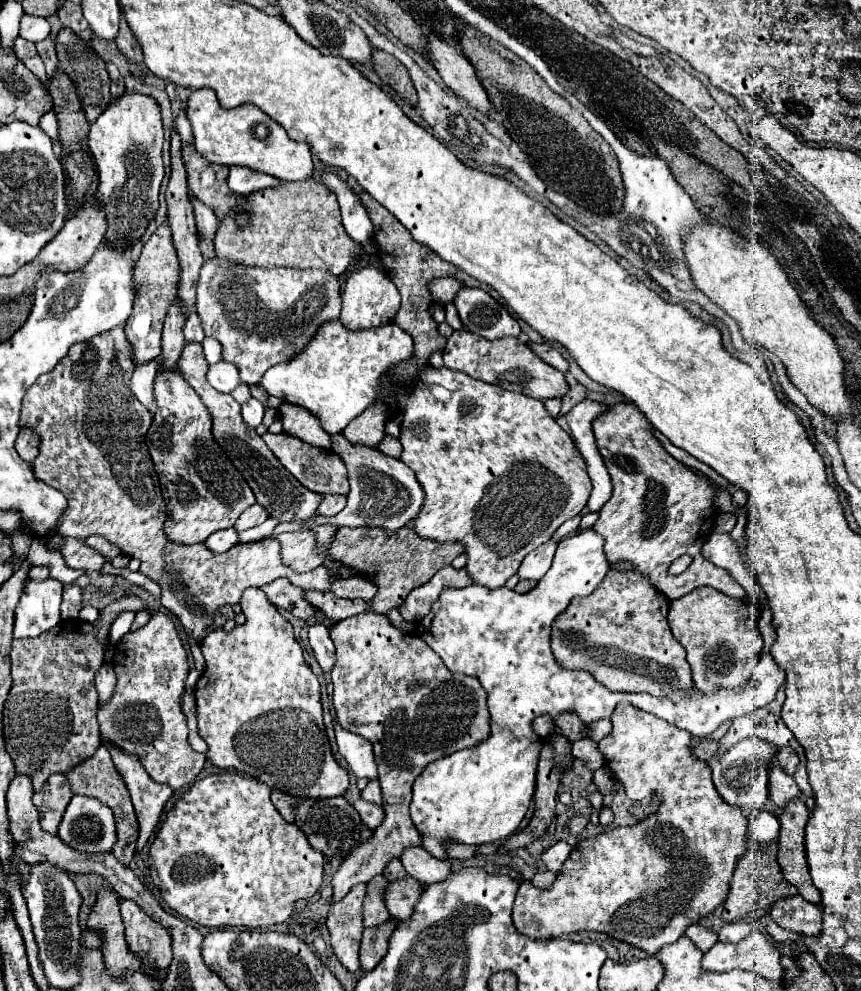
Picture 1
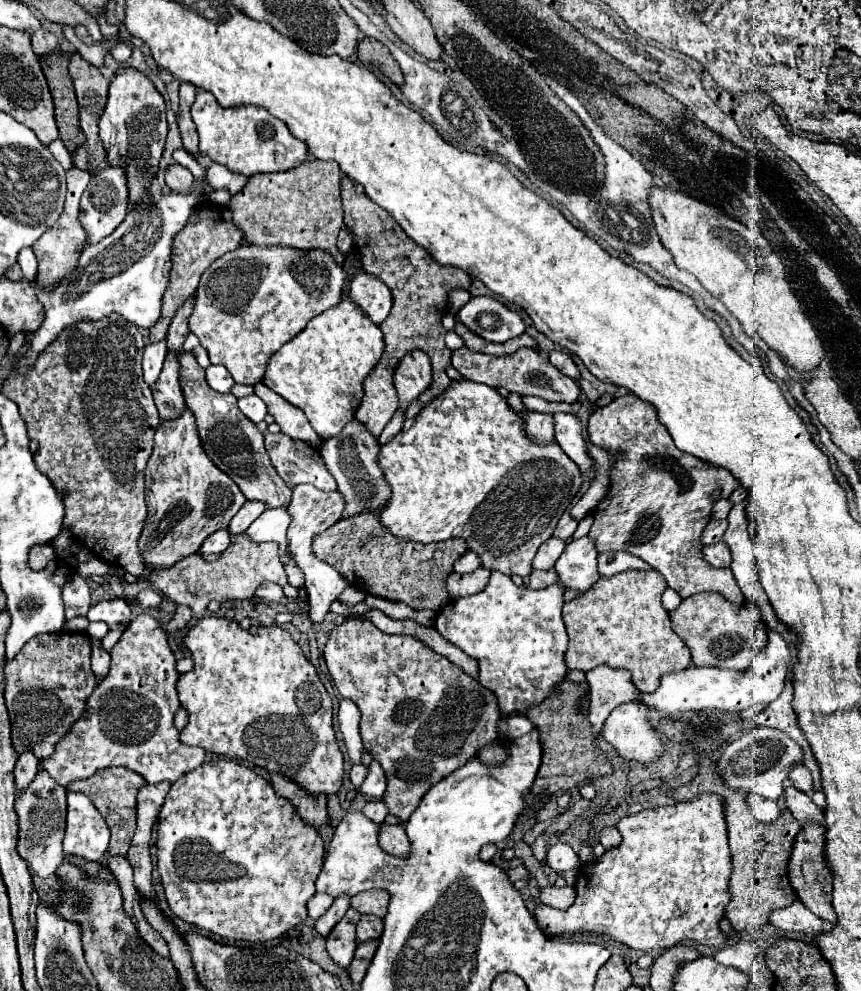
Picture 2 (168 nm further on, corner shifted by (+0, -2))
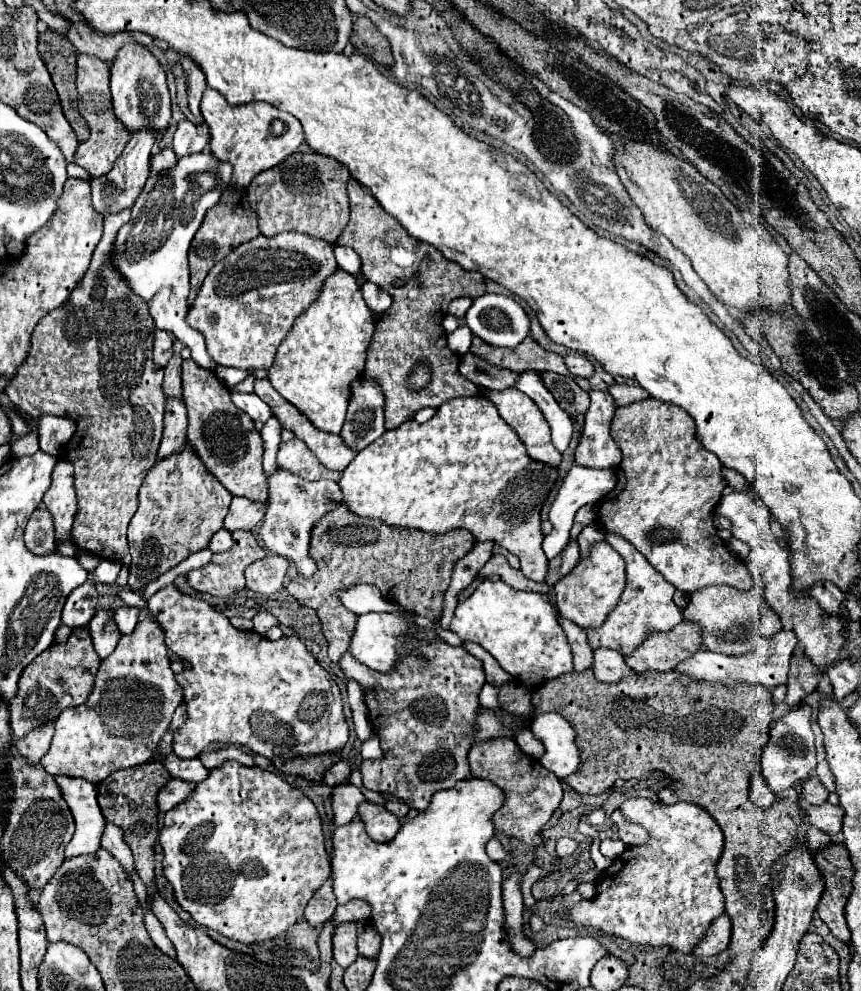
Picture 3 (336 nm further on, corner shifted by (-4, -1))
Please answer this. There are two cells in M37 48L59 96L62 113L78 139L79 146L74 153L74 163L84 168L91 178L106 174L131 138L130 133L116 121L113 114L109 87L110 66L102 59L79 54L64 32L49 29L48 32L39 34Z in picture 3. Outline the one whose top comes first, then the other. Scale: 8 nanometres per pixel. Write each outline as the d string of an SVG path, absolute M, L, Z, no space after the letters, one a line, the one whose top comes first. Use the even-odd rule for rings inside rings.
M51 29L44 34L39 34L37 48L44 65L50 73L52 83L54 83L55 90L59 96L62 113L70 123L70 127L74 129L78 143L84 143L90 136L90 129L77 107L76 67L79 52L72 46L64 32L55 32Z
M80 53L76 67L77 107L82 118L88 123L90 136L84 143L79 143L74 153L74 163L86 170L89 177L102 176L112 169L116 159L122 154L131 135L116 121L113 114L110 82L110 66L102 59Z

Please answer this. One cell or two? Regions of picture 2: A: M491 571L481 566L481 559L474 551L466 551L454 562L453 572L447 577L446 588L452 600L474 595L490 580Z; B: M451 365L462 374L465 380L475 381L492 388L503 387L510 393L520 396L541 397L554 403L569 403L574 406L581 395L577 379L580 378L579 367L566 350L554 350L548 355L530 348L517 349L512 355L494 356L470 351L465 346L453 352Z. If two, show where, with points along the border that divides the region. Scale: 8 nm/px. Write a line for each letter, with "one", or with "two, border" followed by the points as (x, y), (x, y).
A: two, border (480, 566), (470, 572), (453, 572)
B: two, border (548, 355), (548, 360), (552, 364), (576, 380)

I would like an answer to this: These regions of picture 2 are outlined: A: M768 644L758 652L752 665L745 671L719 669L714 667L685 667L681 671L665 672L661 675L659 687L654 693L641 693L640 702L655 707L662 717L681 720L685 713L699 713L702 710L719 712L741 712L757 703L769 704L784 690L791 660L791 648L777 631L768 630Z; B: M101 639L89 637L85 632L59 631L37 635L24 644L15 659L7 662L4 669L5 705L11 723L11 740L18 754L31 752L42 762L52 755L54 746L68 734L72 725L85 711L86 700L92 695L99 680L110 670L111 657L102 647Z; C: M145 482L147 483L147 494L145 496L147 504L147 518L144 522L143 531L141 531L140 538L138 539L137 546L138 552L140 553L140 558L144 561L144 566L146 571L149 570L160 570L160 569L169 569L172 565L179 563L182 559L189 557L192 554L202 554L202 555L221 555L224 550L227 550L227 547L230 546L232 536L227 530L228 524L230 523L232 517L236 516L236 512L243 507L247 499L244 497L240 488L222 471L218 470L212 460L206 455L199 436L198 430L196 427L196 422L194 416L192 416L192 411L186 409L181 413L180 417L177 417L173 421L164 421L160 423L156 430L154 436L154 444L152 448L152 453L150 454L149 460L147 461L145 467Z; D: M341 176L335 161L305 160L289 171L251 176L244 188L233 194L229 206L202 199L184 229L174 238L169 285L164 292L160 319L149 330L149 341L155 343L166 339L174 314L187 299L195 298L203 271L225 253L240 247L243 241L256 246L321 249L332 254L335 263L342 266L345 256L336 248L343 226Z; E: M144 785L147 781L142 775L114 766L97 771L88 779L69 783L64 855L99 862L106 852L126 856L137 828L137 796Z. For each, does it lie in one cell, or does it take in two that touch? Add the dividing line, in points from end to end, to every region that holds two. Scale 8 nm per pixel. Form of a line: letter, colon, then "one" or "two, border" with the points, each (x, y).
A: one
B: two, border (91, 638), (89, 640), (90, 667), (98, 680)
C: two, border (226, 529), (220, 528), (212, 532), (201, 543), (199, 552)
D: two, border (229, 206), (232, 220), (242, 232), (244, 240)
E: two, border (67, 791), (78, 791), (86, 795), (99, 812), (110, 832), (107, 851)

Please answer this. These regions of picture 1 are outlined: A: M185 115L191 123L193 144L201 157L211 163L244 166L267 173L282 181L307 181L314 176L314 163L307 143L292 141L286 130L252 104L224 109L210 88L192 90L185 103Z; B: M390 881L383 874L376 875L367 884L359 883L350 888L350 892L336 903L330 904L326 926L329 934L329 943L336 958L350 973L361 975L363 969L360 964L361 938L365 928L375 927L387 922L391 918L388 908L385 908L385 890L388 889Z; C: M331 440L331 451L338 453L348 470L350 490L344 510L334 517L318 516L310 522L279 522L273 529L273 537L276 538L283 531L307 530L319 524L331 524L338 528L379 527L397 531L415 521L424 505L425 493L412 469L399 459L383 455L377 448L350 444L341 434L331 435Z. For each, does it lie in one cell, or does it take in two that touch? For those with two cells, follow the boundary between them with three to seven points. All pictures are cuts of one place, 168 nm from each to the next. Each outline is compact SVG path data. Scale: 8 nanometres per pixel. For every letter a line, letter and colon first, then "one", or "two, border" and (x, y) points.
A: one
B: two, border (367, 884), (362, 901), (361, 914), (362, 923), (365, 927)
C: one

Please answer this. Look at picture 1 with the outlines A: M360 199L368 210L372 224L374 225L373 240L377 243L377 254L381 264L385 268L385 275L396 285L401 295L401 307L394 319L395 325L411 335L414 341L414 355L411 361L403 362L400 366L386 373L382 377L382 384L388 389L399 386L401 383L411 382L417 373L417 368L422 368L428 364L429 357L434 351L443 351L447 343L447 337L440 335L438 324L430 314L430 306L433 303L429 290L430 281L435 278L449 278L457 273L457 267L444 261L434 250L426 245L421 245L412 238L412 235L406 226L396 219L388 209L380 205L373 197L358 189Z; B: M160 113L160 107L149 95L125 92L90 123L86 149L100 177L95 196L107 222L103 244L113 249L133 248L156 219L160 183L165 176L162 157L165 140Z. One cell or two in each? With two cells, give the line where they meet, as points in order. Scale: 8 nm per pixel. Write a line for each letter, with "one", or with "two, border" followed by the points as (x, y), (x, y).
A: one
B: one

